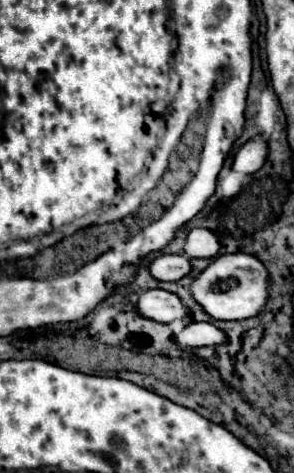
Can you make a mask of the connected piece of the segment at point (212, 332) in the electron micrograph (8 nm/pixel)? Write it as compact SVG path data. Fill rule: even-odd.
M189 323L179 333L173 335L179 345L195 349L205 345L223 345L227 341L227 333L215 327L213 323Z

